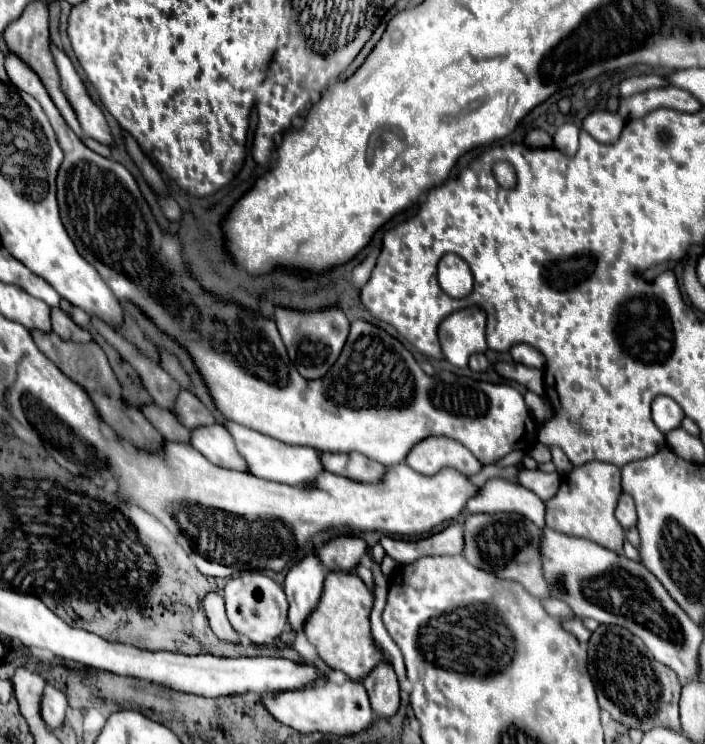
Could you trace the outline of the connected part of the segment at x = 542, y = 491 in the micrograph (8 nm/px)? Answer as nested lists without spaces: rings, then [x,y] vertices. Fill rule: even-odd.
[[[519,470],[519,482],[535,492],[543,502],[549,502],[561,486],[561,476],[557,472],[547,474],[541,470]]]

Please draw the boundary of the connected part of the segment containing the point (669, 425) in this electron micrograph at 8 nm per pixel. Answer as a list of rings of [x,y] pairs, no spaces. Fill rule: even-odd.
[[[657,396],[651,404],[651,410],[653,410],[653,422],[657,424],[657,428],[663,434],[677,428],[685,416],[681,406],[675,400],[671,400],[669,396]]]

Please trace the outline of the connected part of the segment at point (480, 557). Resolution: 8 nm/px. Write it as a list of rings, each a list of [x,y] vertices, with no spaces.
[[[517,512],[501,514],[469,514],[465,520],[465,552],[463,556],[473,566],[495,574],[497,578],[517,580],[527,592],[545,600],[551,596],[551,588],[543,578],[541,566],[541,542],[543,530],[527,516]]]

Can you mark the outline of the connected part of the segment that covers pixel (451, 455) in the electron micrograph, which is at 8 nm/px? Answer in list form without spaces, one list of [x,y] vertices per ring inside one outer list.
[[[427,438],[411,450],[407,464],[423,476],[435,476],[443,468],[455,468],[465,476],[473,476],[481,470],[481,462],[459,442],[451,438]]]

